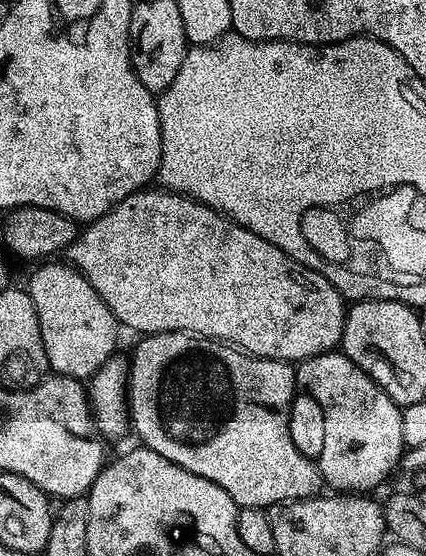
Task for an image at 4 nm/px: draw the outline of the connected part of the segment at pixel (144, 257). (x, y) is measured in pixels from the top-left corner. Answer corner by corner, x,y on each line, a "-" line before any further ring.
164,188
145,189
142,193
130,192
121,198
108,213
96,217
88,222
85,229
76,234
74,241
67,246
68,264
72,265
78,273
82,273
91,283
93,290
101,296
103,303
118,322
121,321
129,329
138,329
138,334
151,333
187,333
201,337
218,337
221,341
229,341
230,346
236,347
255,357
269,357
273,361
287,361
300,363
306,357
313,357
317,353
332,350
341,340
341,328
345,326
346,308
342,305
342,294
328,281
322,273
314,269
306,269
304,265
291,260
281,249
276,249
267,239
247,231
242,225
235,224
227,217
222,217
213,209
202,205
200,201
185,196
184,193
166,191

